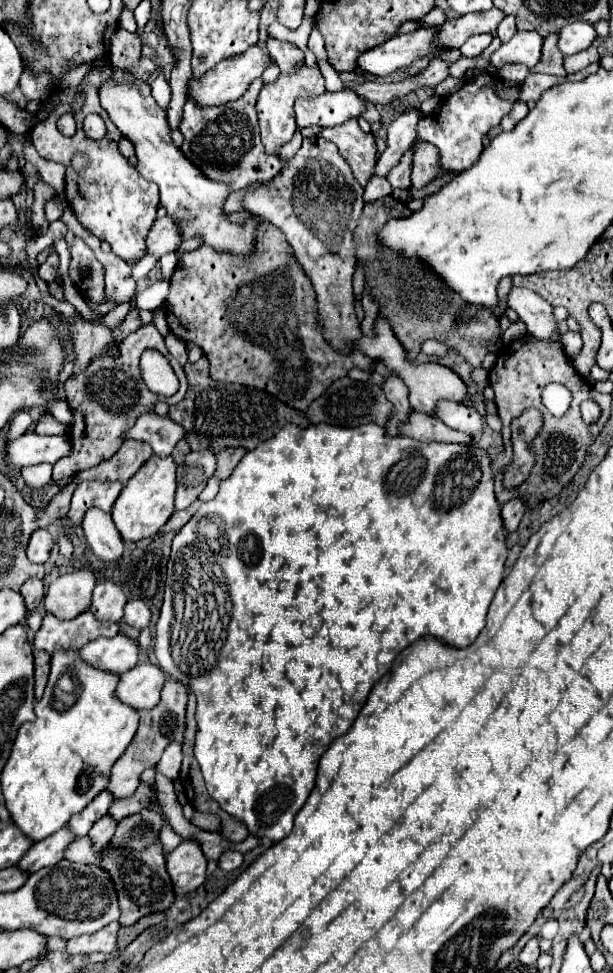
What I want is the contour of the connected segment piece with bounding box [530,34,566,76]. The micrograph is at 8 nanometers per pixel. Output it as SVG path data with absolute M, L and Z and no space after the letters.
M558 34L544 38L542 60L530 72L546 72L546 74L558 74L558 76L566 74L564 72L564 54L558 48Z

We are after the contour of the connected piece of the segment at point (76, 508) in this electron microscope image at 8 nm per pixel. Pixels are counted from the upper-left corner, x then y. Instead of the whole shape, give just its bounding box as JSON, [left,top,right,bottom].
[66,481,122,536]

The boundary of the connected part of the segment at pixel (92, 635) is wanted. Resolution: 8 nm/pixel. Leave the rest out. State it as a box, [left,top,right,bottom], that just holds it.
[34,610,118,654]

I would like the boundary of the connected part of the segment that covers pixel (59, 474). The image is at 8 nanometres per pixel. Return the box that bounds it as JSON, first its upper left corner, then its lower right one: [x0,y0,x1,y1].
[54,324,188,482]

